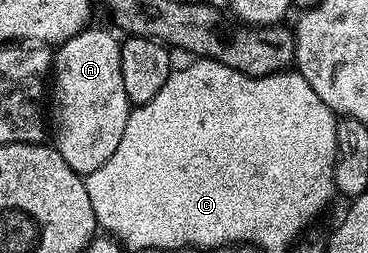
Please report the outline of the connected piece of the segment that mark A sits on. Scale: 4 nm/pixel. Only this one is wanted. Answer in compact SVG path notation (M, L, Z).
M85 29L71 39L65 40L52 55L52 86L48 91L48 127L52 132L52 145L72 165L72 169L85 177L91 175L120 145L120 137L124 134L124 125L128 125L128 117L132 104L128 101L128 93L124 93L124 77L120 74L121 42L113 39L106 31Z

